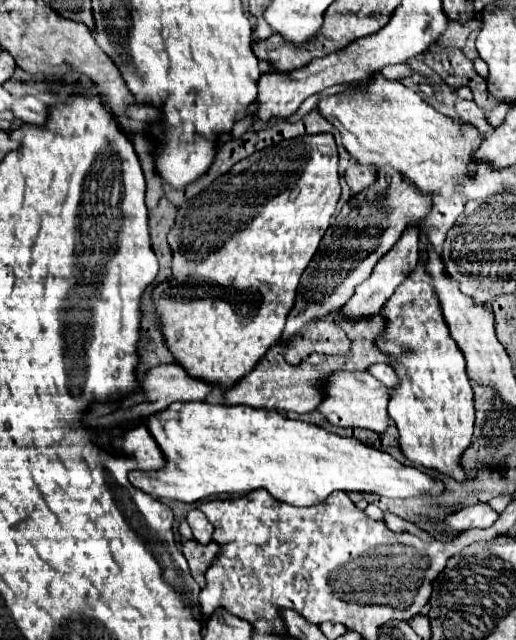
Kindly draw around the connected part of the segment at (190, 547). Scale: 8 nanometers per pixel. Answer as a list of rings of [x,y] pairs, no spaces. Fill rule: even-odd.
[[[181,538],[181,542],[183,542],[183,556],[189,562],[191,574],[195,578],[195,582],[203,588],[205,586],[205,572],[211,566],[211,560],[217,554],[219,546],[215,546],[215,542],[209,542],[203,546],[193,538]]]

